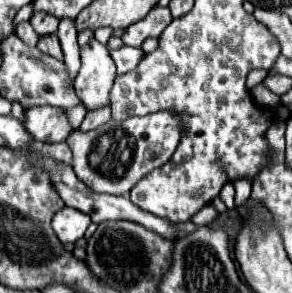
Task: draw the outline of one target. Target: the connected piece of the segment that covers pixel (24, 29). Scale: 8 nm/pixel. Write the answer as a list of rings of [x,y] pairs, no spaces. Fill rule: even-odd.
[[[28,21],[20,23],[16,29],[18,29],[18,37],[20,37],[26,45],[32,45],[32,47],[34,47],[34,45],[38,43],[38,39],[40,39],[40,37],[34,33],[34,29],[32,29],[32,25],[30,25]]]

